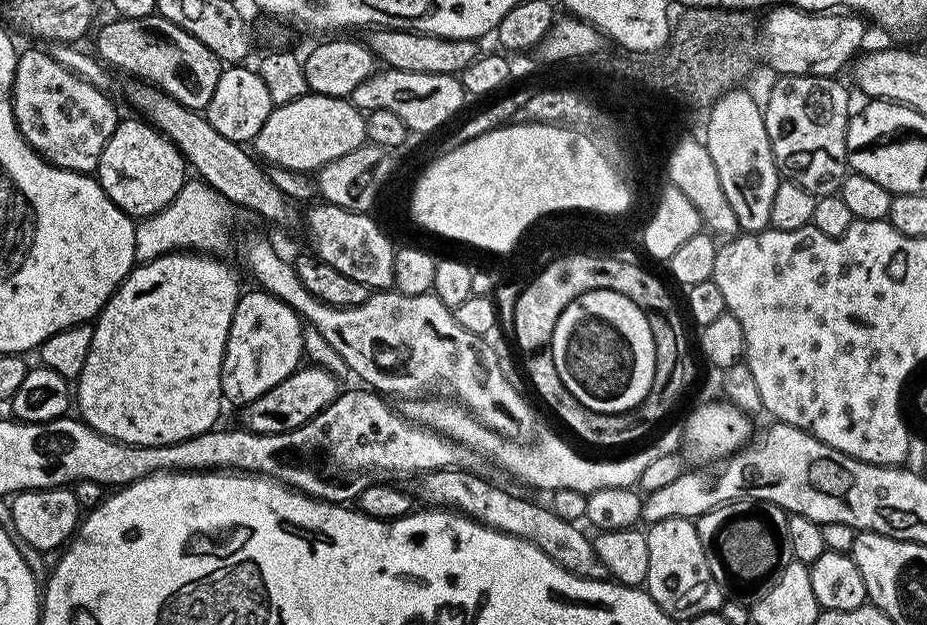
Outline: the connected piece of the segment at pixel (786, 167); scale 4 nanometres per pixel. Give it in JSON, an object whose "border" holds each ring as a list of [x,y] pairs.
{"border":[[[780,76],[777,84],[773,86],[772,93],[768,96],[768,104],[763,105],[764,121],[766,122],[766,134],[770,134],[770,146],[772,153],[776,159],[781,173],[786,174],[787,179],[804,188],[814,197],[831,196],[839,193],[840,187],[844,184],[844,180],[850,174],[848,166],[848,150],[846,146],[846,132],[848,130],[848,118],[850,115],[850,107],[848,108],[848,92],[839,83],[839,79],[830,76]]]}

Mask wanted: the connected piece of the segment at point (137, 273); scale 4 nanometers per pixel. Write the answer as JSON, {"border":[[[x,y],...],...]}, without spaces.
{"border":[[[181,250],[181,251],[179,251],[179,252],[167,252],[167,254],[165,254],[165,256],[159,256],[159,257],[158,257],[158,258],[154,258],[154,259],[153,259],[153,260],[146,260],[146,261],[143,261],[143,262],[140,262],[140,263],[137,263],[137,264],[136,264],[136,265],[135,265],[135,267],[133,267],[133,269],[132,269],[132,271],[131,271],[131,272],[129,272],[129,273],[128,273],[128,277],[127,277],[127,278],[126,278],[126,279],[125,279],[125,280],[124,280],[124,281],[122,281],[122,283],[120,283],[120,284],[119,284],[119,285],[118,285],[118,287],[117,287],[117,288],[116,288],[116,292],[115,292],[115,294],[113,294],[113,296],[112,296],[112,297],[111,297],[111,298],[109,298],[109,299],[108,299],[108,301],[107,301],[107,302],[106,302],[106,306],[105,306],[105,307],[104,307],[104,308],[103,308],[103,309],[102,309],[102,310],[101,310],[101,312],[100,312],[100,314],[99,314],[99,316],[97,316],[97,317],[96,317],[96,319],[95,319],[95,321],[94,321],[94,327],[93,327],[93,329],[92,329],[92,341],[91,341],[91,342],[90,342],[90,354],[86,354],[86,366],[82,366],[82,374],[81,374],[81,375],[80,375],[80,376],[79,376],[79,377],[78,377],[78,379],[77,379],[77,380],[76,380],[76,381],[75,381],[75,384],[74,384],[74,404],[75,404],[75,407],[76,407],[76,408],[77,408],[77,406],[78,406],[78,407],[80,407],[80,412],[79,412],[79,411],[78,411],[78,416],[79,416],[79,419],[81,419],[81,420],[83,420],[83,421],[84,421],[84,423],[85,423],[85,424],[88,424],[88,425],[90,425],[90,426],[91,426],[91,427],[92,427],[92,428],[93,428],[93,430],[94,430],[94,431],[95,431],[95,432],[100,432],[100,433],[102,433],[102,434],[103,434],[103,436],[106,436],[106,437],[108,437],[108,439],[109,439],[109,440],[121,440],[121,441],[122,441],[122,442],[126,442],[126,443],[127,443],[127,444],[141,444],[141,445],[142,445],[142,446],[162,446],[162,445],[163,445],[163,444],[173,444],[173,443],[174,443],[174,442],[178,442],[178,441],[179,441],[179,440],[185,440],[185,439],[186,439],[186,438],[194,438],[194,437],[195,437],[195,436],[197,436],[197,435],[198,435],[198,434],[202,434],[202,433],[203,433],[203,432],[211,432],[211,431],[213,431],[213,429],[215,429],[215,428],[216,428],[216,427],[217,427],[217,424],[216,424],[216,419],[218,419],[218,418],[219,418],[219,416],[220,416],[220,404],[221,404],[221,405],[222,405],[222,401],[223,401],[223,400],[224,400],[224,391],[223,391],[223,390],[222,390],[222,362],[223,362],[223,361],[224,361],[224,351],[225,351],[225,350],[226,350],[226,338],[227,338],[227,337],[228,337],[228,335],[229,335],[229,334],[230,334],[230,322],[231,322],[231,321],[232,321],[232,319],[233,319],[233,318],[234,318],[234,310],[235,310],[235,309],[236,309],[236,307],[237,307],[237,306],[238,306],[238,302],[239,302],[239,301],[240,301],[240,297],[241,297],[241,295],[242,295],[242,287],[241,287],[241,288],[240,288],[240,284],[239,284],[239,282],[238,282],[238,281],[236,281],[236,276],[235,276],[235,274],[234,274],[234,273],[232,273],[232,272],[231,272],[231,270],[230,270],[230,269],[228,269],[228,268],[227,268],[227,266],[226,266],[226,265],[224,265],[224,264],[223,264],[223,262],[222,262],[222,261],[220,261],[220,258],[217,258],[217,257],[216,257],[216,256],[215,256],[215,255],[212,255],[212,254],[201,254],[201,253],[198,253],[198,252],[193,252],[193,251],[191,251],[191,250]]]}

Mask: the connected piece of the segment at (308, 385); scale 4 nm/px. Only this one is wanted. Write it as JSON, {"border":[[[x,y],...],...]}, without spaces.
{"border":[[[301,366],[291,372],[285,380],[278,382],[266,394],[254,398],[239,409],[239,423],[249,432],[262,434],[282,434],[310,422],[342,391],[341,381],[331,375],[326,369],[317,366]]]}

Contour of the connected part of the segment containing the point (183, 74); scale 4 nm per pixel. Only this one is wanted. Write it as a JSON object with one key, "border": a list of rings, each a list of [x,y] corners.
{"border":[[[158,14],[146,18],[112,18],[109,24],[97,27],[97,57],[109,69],[117,68],[120,72],[132,76],[137,81],[151,84],[170,98],[174,98],[182,106],[197,110],[207,109],[211,95],[218,86],[218,78],[222,71],[222,62],[198,38],[186,34],[174,22],[162,18]]]}

